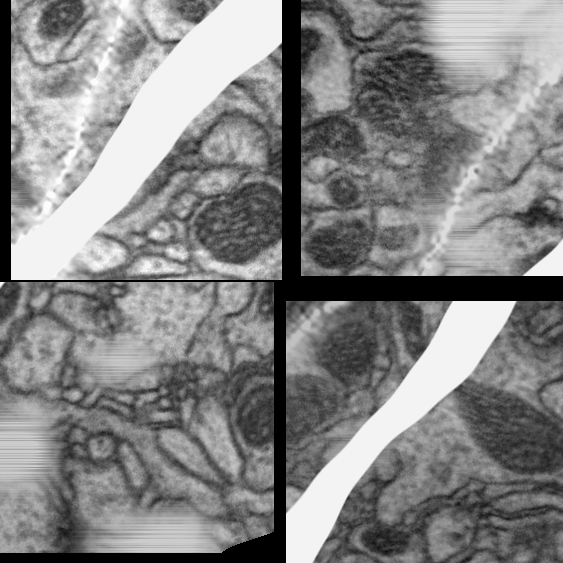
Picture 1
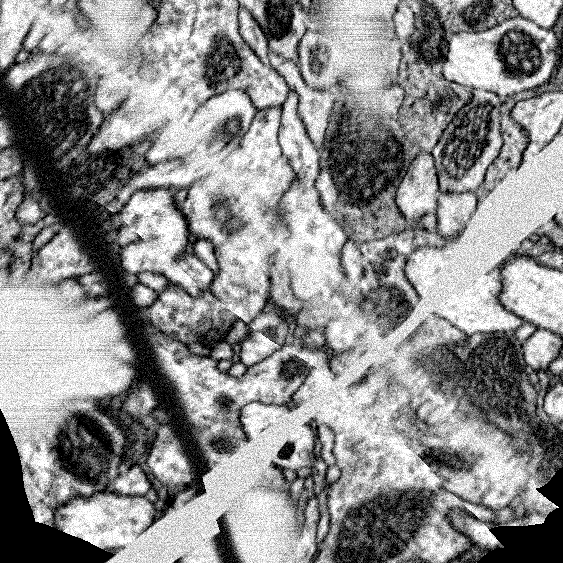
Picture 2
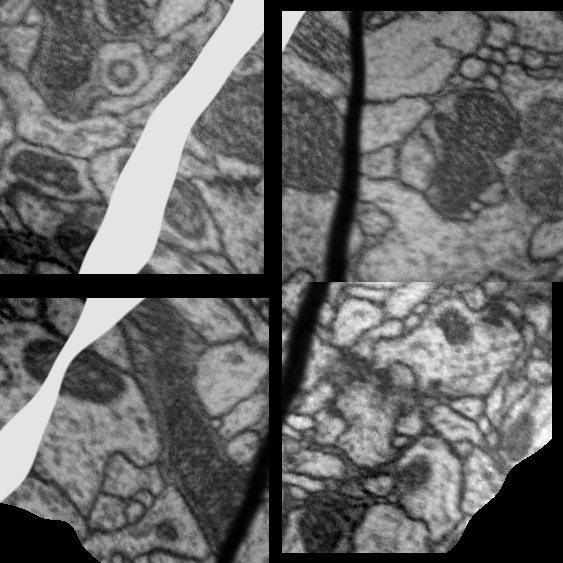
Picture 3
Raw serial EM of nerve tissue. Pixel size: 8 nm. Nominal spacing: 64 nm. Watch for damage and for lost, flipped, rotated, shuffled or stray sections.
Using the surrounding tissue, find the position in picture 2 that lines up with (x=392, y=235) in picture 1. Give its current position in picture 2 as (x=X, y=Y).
(x=320, y=62)

